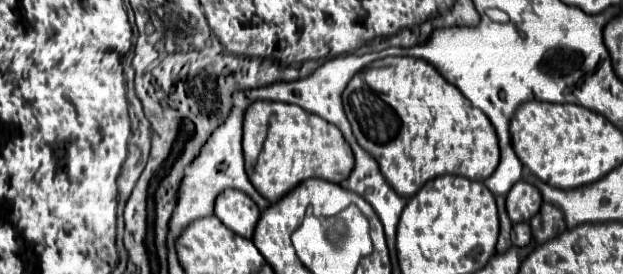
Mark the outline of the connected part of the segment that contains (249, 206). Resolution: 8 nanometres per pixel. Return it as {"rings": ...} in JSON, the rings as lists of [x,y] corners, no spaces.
{"rings":[[[224,189],[214,201],[214,215],[228,229],[250,239],[260,219],[260,209],[254,205],[254,201],[246,193],[238,189]]]}

